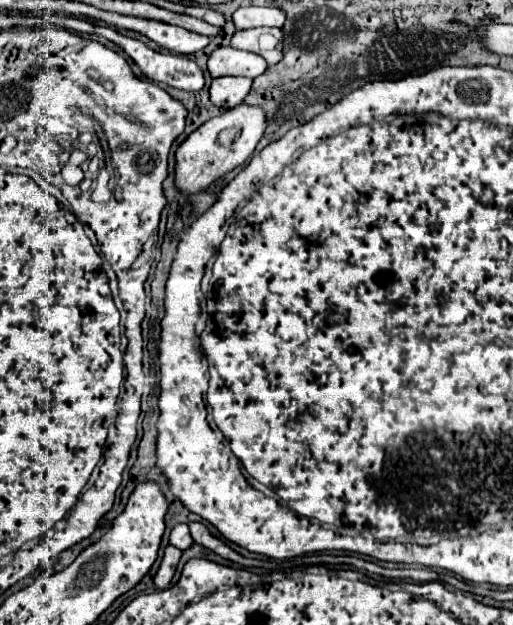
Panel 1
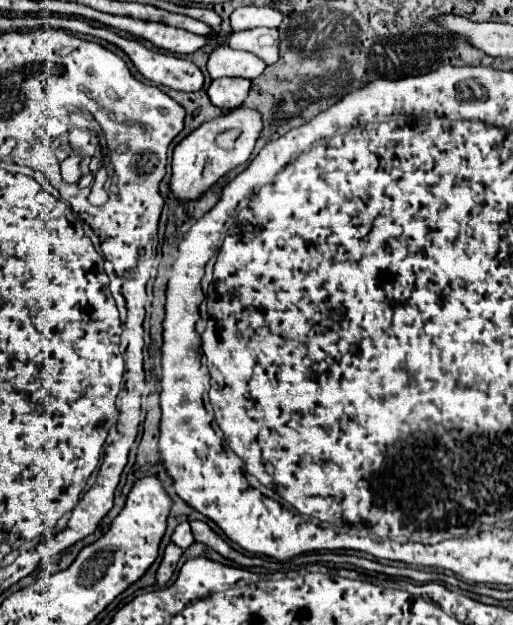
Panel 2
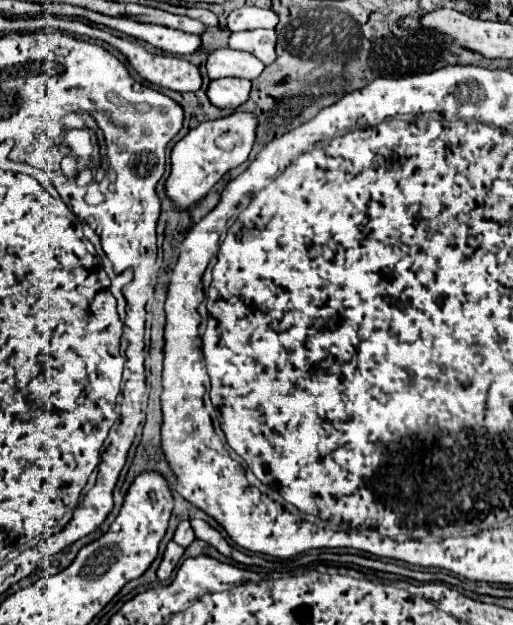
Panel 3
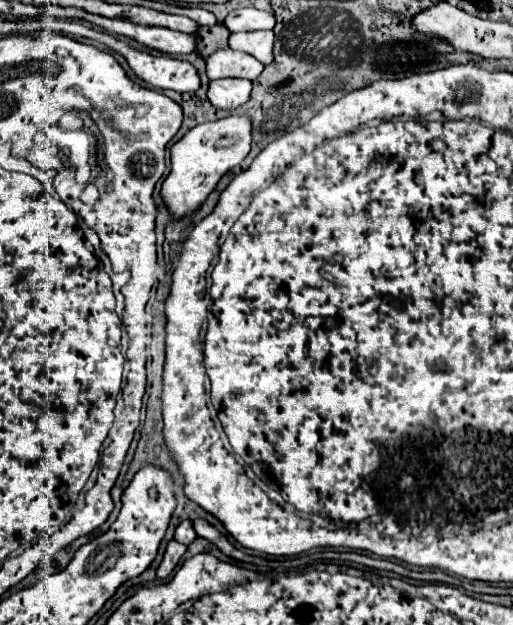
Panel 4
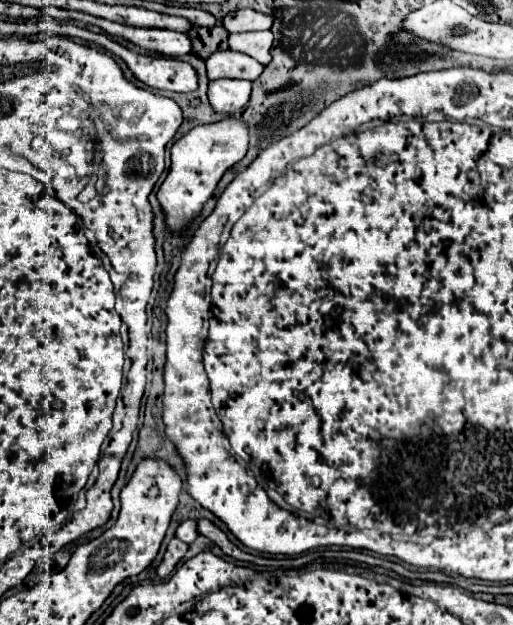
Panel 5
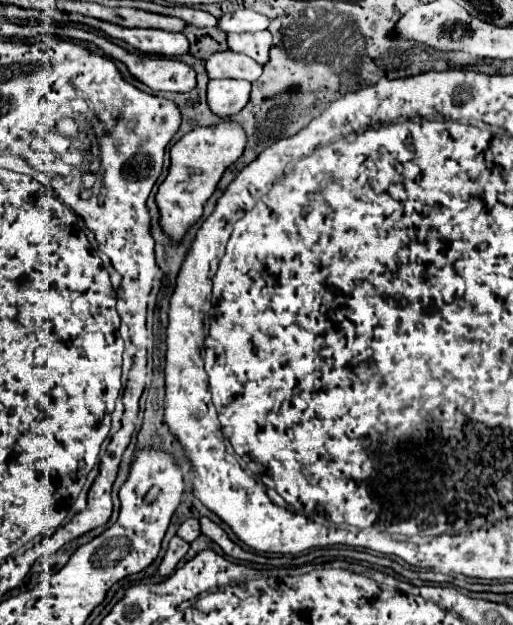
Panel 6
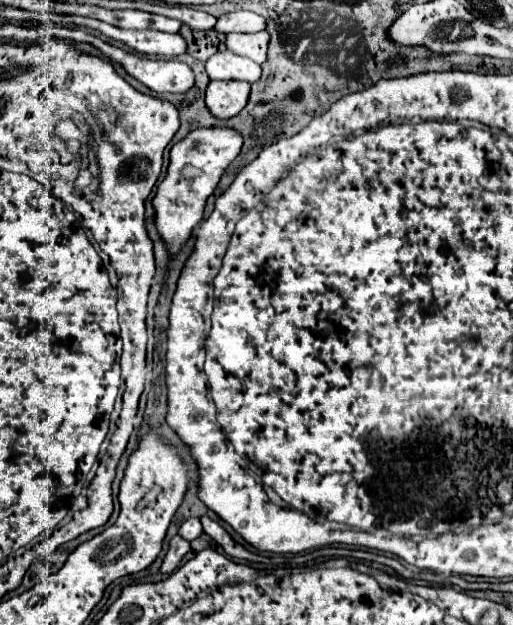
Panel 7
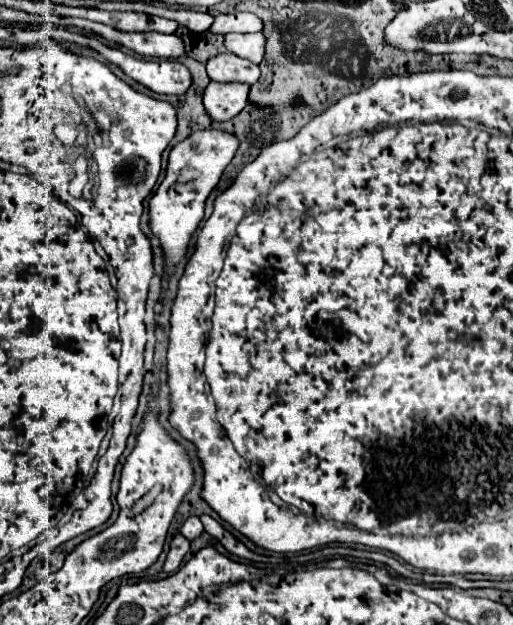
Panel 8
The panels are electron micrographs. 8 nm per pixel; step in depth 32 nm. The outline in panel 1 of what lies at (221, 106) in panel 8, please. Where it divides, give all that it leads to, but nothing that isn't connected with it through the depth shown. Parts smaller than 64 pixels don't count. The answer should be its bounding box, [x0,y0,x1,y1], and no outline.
[210,76,252,110]

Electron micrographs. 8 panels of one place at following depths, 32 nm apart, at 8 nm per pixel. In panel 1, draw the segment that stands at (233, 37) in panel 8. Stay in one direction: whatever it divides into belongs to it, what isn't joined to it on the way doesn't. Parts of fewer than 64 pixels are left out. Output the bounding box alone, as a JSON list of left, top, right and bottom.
[230,28,284,64]

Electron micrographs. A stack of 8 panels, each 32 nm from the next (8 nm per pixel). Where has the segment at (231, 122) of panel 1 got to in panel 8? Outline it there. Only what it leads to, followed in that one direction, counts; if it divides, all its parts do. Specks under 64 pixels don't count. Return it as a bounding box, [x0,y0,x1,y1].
[150,130,240,284]

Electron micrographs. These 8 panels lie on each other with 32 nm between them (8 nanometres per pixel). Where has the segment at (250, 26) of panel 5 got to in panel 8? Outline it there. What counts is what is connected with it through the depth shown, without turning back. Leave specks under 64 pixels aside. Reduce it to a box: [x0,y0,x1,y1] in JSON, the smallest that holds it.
[210,12,264,34]

